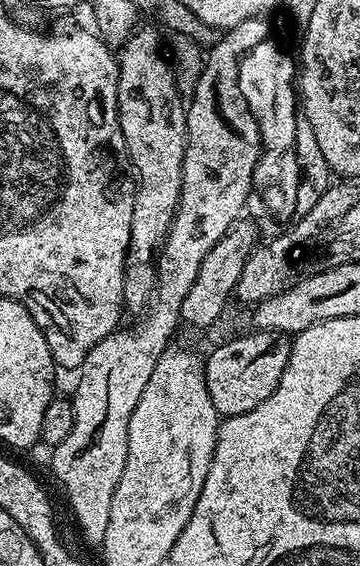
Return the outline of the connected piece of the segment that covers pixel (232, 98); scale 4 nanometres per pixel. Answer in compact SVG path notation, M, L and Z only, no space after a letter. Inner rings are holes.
M266 16L250 17L237 23L237 27L226 30L217 44L210 46L203 74L195 88L195 96L190 98L186 106L187 150L183 160L183 186L179 196L179 210L176 211L171 229L167 232L167 242L157 257L155 296L132 329L120 327L105 339L101 339L97 347L89 351L89 355L77 370L79 382L75 385L75 397L73 396L73 431L69 431L61 444L54 446L51 469L67 492L71 513L75 516L84 539L95 547L102 546L105 539L113 491L117 491L117 483L121 483L121 471L125 471L129 419L133 415L133 407L137 407L137 399L141 399L141 391L145 391L145 383L149 383L149 375L153 375L157 359L161 359L161 355L172 344L171 336L174 335L175 328L180 328L181 303L185 303L185 295L189 295L189 287L193 287L193 279L197 279L197 271L201 271L205 255L214 247L217 239L221 239L221 235L229 231L231 224L244 216L253 193L254 168L257 167L261 140L258 123L250 113L238 86L238 69L239 60L244 54L272 36L271 25L267 20Z

